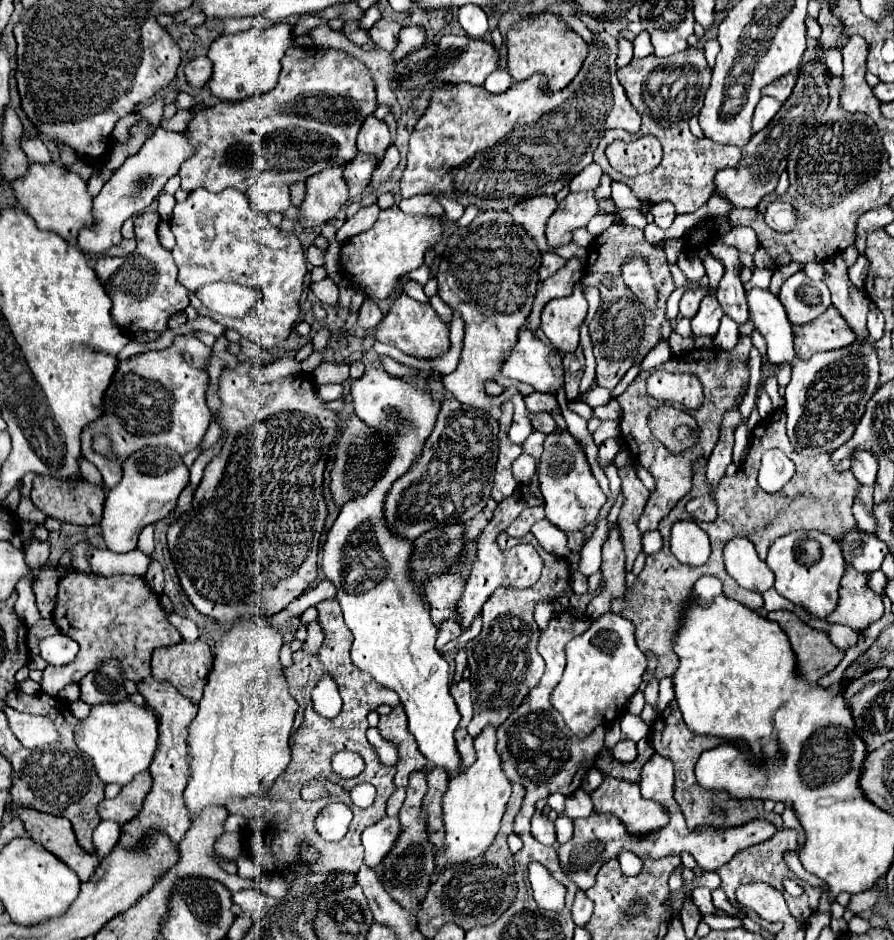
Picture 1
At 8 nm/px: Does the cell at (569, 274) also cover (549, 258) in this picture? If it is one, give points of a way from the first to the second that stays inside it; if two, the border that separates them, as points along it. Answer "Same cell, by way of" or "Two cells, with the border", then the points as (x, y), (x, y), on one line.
Two cells, with the border (540, 283), (543, 283), (545, 280), (547, 280), (547, 278), (550, 278), (552, 276), (552, 273), (555, 273), (559, 268), (565, 266), (566, 260)

